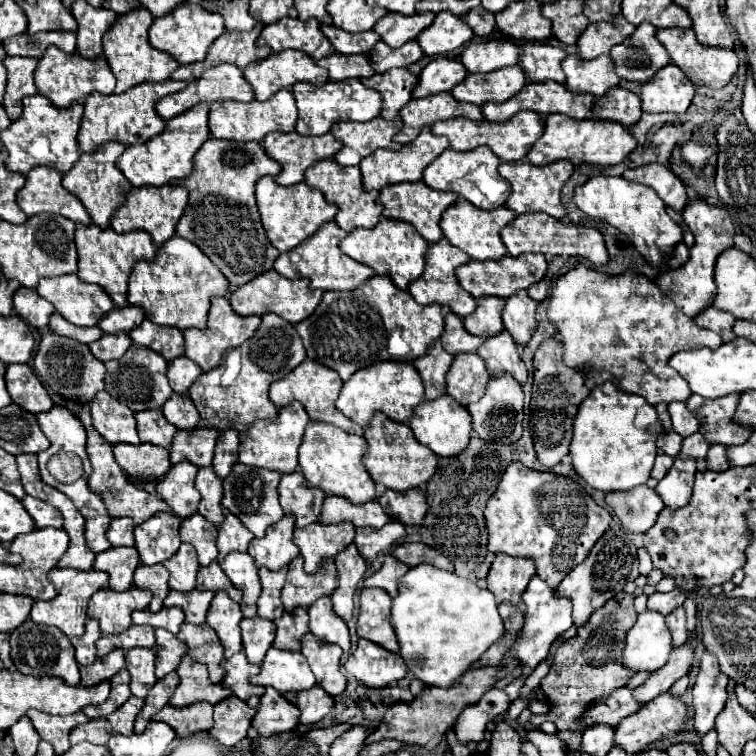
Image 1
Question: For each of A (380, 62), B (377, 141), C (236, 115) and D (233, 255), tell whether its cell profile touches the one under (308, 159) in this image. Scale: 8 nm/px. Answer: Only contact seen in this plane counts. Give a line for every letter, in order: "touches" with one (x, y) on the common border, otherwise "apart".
A: apart
B: touches (339, 140)
C: touches (276, 131)
D: touches (272, 160)

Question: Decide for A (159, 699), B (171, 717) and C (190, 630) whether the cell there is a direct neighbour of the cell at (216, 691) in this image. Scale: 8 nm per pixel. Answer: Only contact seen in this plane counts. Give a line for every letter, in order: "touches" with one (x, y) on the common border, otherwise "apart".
A: touches (176, 686)
B: touches (191, 705)
C: touches (205, 666)

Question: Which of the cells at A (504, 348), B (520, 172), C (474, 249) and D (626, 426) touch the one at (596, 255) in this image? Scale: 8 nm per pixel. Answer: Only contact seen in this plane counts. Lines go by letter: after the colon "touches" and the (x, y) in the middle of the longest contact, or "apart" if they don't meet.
A: apart
B: touches (540, 212)
C: touches (500, 236)
D: apart

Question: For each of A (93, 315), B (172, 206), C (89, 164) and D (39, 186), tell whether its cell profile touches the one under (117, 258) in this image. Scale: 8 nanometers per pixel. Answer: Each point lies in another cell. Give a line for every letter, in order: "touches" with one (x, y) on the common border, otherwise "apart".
A: touches (99, 288)
B: touches (135, 232)
C: touches (99, 227)
D: touches (83, 223)

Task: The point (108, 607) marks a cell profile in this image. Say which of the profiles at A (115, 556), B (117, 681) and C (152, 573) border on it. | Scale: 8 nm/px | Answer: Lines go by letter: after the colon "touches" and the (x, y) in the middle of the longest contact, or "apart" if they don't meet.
A: touches (118, 592)
B: apart
C: touches (147, 590)

